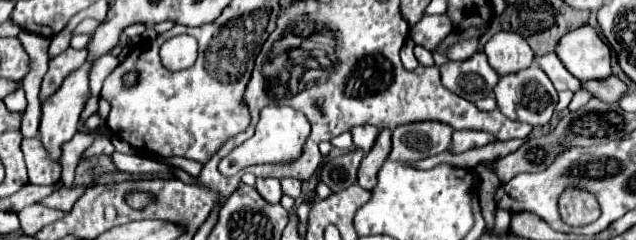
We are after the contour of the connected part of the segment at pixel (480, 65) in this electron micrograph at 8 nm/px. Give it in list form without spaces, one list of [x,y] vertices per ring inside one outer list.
[[[475,52],[463,62],[445,62],[439,66],[441,82],[457,96],[477,102],[491,96],[499,74],[489,66],[483,52]]]

